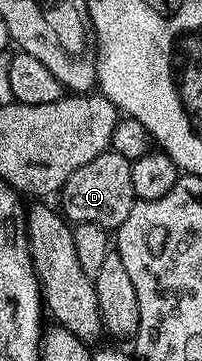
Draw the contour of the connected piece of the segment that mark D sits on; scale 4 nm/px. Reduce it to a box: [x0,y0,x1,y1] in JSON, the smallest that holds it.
[59,150,135,232]

